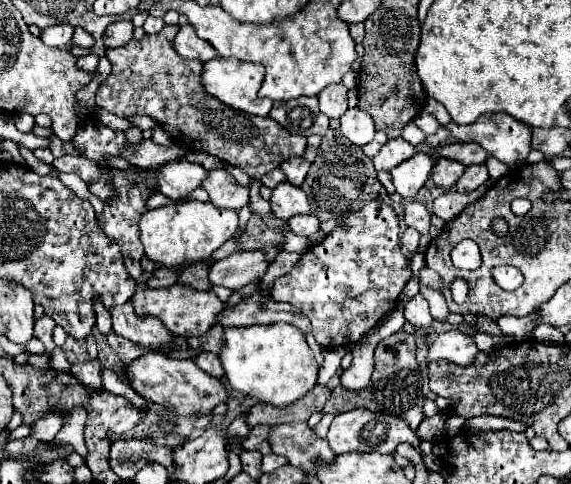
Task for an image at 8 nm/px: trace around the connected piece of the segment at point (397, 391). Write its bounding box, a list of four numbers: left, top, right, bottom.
[322,330,424,430]

